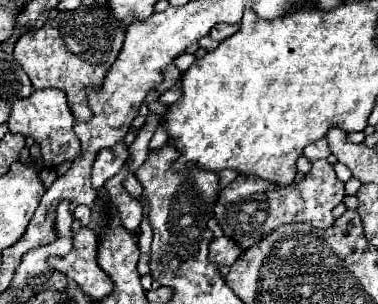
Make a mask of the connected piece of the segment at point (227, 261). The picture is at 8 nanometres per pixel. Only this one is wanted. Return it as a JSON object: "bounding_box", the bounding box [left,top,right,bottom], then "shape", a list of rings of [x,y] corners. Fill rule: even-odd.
{"bounding_box":[209,236,241,266],"shape":[[[221,236],[221,238],[215,238],[209,246],[209,254],[211,254],[211,260],[219,266],[231,266],[239,256],[241,256],[241,246],[235,244],[231,238],[227,236]]]}

